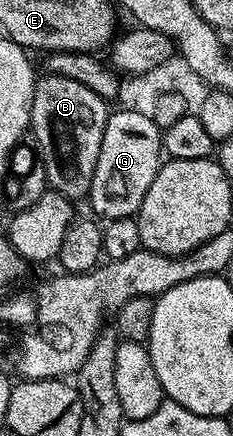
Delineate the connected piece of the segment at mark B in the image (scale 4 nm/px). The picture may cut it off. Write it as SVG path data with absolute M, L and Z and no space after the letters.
M42 73L33 84L33 103L31 104L31 138L35 149L41 155L41 163L45 169L45 181L52 189L57 190L70 200L84 199L91 188L91 180L95 176L95 164L99 160L99 144L103 144L103 128L107 124L111 110L106 99L100 98L91 88L79 84L79 80L71 80L67 76Z

